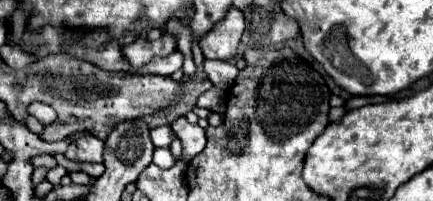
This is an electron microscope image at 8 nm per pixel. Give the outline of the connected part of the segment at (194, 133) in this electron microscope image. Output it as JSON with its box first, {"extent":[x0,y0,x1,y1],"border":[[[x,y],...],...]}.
{"extent":[171,116,206,162],"border":[[[181,116],[171,124],[171,128],[182,140],[182,148],[184,148],[182,160],[184,162],[190,162],[190,158],[194,158],[200,150],[204,150],[206,136],[198,124],[191,124],[185,116]]]}

